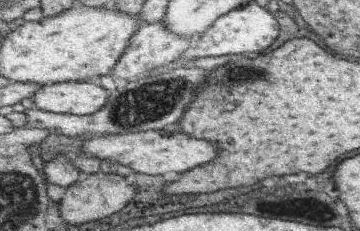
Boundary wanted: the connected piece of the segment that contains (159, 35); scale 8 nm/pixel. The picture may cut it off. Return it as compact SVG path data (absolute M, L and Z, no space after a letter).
M162 21L156 24L144 24L138 29L137 34L133 36L129 46L126 47L125 54L117 62L112 76L121 83L136 82L148 77L151 72L154 72L155 68L171 66L176 58L180 58L184 54L184 50L188 50L193 44L194 40L192 38L180 37L175 32L168 31Z

